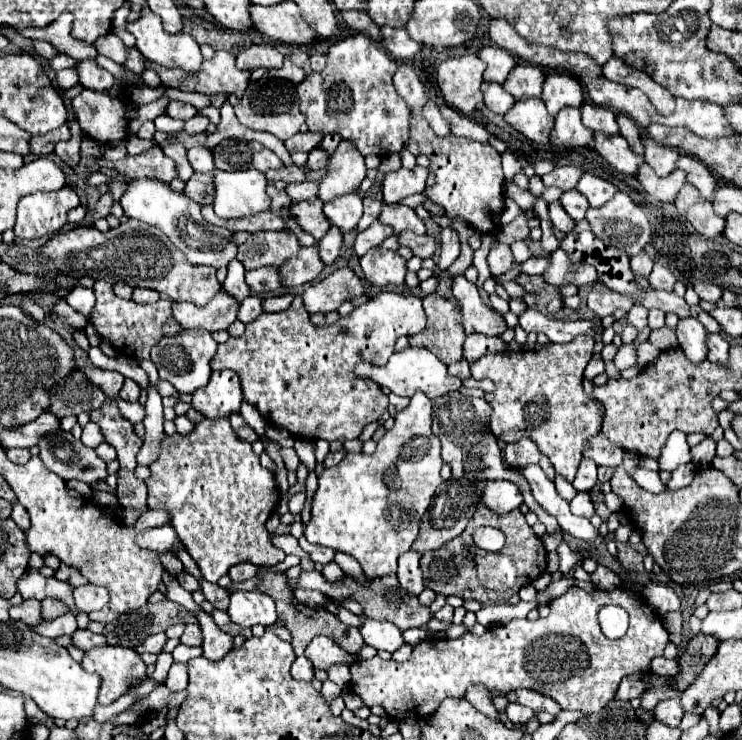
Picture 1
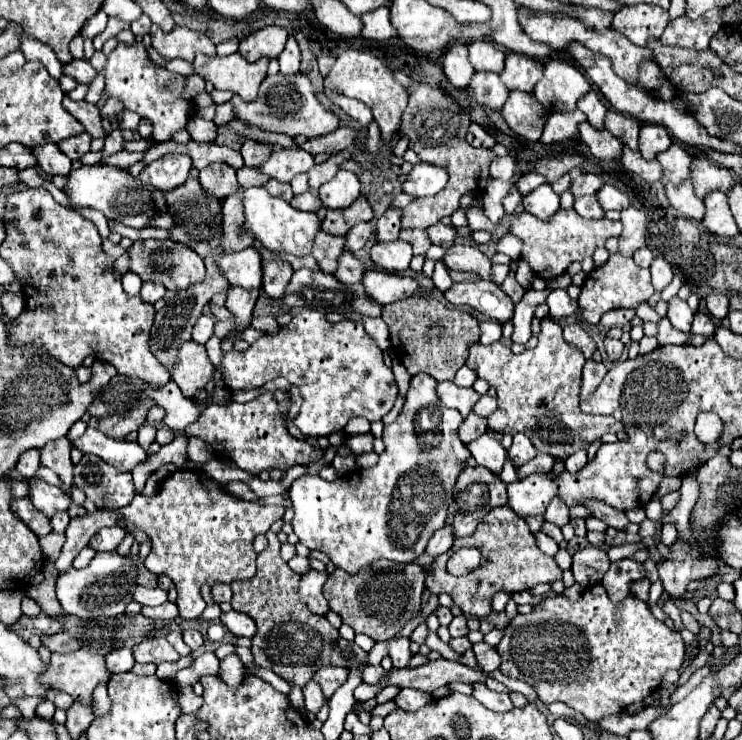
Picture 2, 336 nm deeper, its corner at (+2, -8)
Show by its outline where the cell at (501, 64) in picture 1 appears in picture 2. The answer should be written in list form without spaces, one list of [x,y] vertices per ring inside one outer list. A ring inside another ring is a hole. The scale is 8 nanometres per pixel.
[[[476,40],[468,44],[470,64],[476,72],[494,72],[500,74],[504,70],[506,50],[492,40]]]

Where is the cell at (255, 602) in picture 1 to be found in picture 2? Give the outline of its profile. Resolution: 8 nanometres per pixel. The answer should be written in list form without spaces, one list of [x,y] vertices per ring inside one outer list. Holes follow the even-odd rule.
[[[230,610],[228,614],[222,614],[220,620],[222,620],[222,624],[224,624],[234,636],[248,636],[248,638],[252,638],[252,636],[256,634],[256,624],[252,622],[252,618],[250,618],[248,614]]]

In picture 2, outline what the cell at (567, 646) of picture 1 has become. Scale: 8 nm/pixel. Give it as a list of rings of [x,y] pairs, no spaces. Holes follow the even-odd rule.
[[[600,584],[586,588],[578,602],[570,602],[560,594],[548,596],[534,606],[530,614],[518,614],[506,626],[506,634],[498,644],[498,654],[502,658],[500,672],[504,676],[524,680],[536,690],[544,704],[564,702],[584,714],[590,722],[618,714],[628,704],[642,702],[662,684],[668,670],[682,666],[684,650],[682,636],[672,632],[664,622],[656,620],[646,602],[636,596],[628,596],[624,602],[614,604]]]

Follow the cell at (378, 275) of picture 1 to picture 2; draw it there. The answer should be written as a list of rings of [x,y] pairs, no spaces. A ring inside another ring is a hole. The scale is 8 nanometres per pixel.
[[[394,240],[394,242],[376,242],[370,250],[372,262],[392,274],[402,274],[408,270],[410,260],[412,260],[412,246],[404,240]]]

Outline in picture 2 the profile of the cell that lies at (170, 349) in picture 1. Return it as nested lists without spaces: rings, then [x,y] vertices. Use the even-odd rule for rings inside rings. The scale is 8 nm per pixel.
[[[200,316],[200,322],[194,326],[192,340],[198,344],[206,344],[214,334],[214,318],[212,316]]]

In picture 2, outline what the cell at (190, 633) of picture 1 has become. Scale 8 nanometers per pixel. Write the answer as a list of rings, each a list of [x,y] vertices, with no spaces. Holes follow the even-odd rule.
[[[184,630],[184,642],[186,642],[192,650],[198,650],[198,648],[202,646],[204,638],[202,638],[202,634],[200,634],[198,630]]]

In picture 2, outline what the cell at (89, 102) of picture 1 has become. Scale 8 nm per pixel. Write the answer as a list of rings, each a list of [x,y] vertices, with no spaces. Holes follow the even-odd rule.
[[[134,42],[132,46],[118,44],[106,60],[104,66],[104,78],[106,78],[106,98],[120,98],[124,108],[130,112],[136,112],[140,118],[146,118],[152,122],[152,140],[154,142],[168,142],[172,136],[186,128],[186,120],[190,112],[190,102],[182,98],[182,88],[186,82],[186,76],[168,72],[166,68],[158,68],[148,60],[148,54],[144,50],[142,42]]]

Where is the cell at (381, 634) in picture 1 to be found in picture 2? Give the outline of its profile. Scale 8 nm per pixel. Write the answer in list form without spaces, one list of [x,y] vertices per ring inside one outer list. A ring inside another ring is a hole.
[[[392,638],[386,644],[388,644],[388,656],[392,658],[394,668],[406,668],[408,660],[412,658],[410,638]]]

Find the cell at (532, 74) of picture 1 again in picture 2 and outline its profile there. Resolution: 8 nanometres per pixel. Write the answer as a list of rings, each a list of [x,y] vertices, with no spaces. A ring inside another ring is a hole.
[[[510,52],[506,56],[506,68],[500,74],[500,78],[508,86],[508,90],[532,92],[542,74],[544,74],[544,64],[540,60]]]

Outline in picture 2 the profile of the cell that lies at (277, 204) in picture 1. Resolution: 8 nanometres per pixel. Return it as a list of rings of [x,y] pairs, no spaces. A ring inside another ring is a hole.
[[[270,180],[268,184],[264,184],[264,188],[266,188],[272,196],[280,196],[280,198],[284,198],[286,202],[290,202],[292,196],[294,196],[288,182],[276,182],[276,180]]]

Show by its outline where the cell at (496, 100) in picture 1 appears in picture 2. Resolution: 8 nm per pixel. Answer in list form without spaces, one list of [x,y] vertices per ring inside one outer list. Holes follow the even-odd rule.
[[[476,72],[470,82],[470,90],[474,92],[474,98],[478,104],[492,110],[502,110],[510,94],[510,90],[504,86],[500,76],[490,72]]]

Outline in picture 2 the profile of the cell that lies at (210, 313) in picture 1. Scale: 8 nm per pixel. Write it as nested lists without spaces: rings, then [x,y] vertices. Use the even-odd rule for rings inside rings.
[[[232,286],[228,290],[228,298],[226,298],[226,308],[236,316],[238,320],[238,330],[244,330],[252,318],[252,310],[258,298],[258,290],[242,290],[238,286]]]

